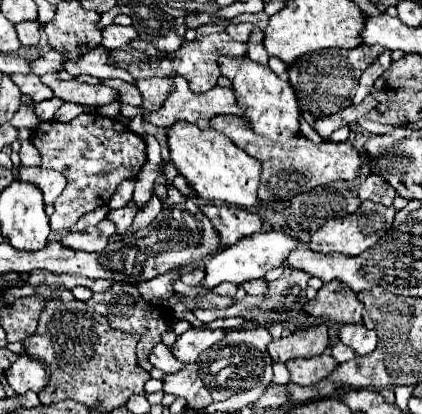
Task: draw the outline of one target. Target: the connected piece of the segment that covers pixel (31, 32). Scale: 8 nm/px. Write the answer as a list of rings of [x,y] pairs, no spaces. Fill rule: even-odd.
[[[38,20],[16,24],[16,32],[18,32],[20,44],[24,46],[36,46],[40,42],[40,22]]]

